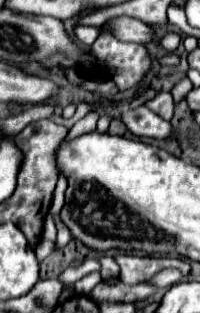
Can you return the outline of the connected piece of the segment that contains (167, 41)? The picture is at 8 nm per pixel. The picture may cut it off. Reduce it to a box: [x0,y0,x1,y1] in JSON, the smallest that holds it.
[158,31,180,53]

